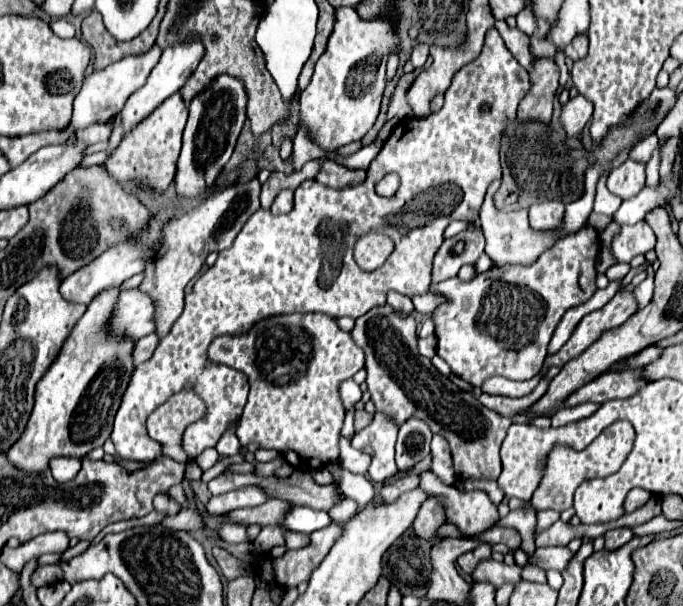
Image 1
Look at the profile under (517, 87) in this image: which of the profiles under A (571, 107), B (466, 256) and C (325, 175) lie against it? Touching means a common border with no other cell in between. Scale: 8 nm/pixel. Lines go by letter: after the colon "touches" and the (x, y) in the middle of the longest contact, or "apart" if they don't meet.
A: apart
B: touches (432, 261)
C: touches (343, 188)

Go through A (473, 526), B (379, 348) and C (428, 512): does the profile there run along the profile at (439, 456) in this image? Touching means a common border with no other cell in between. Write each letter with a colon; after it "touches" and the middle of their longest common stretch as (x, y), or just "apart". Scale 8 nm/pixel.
A: touches (441, 480)
B: touches (450, 454)
C: apart

